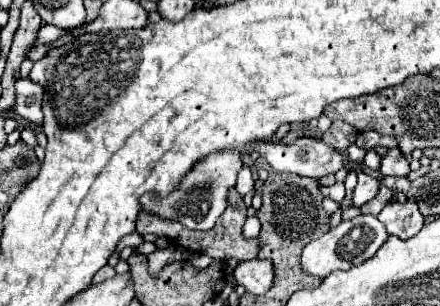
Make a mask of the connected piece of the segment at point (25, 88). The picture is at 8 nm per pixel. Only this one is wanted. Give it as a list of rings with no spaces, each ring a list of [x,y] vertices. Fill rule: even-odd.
[[[18,79],[16,91],[16,115],[32,121],[34,125],[42,125],[44,87],[30,79]]]

